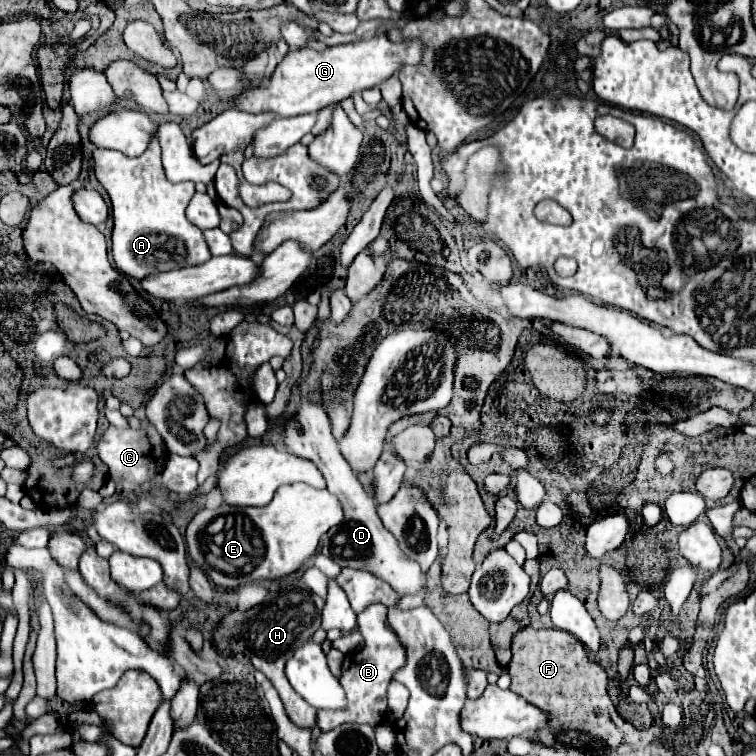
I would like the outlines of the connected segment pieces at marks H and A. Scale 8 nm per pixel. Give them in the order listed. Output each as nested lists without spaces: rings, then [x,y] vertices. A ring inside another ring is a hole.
[[[280,589],[280,591],[270,591],[264,599],[264,603],[248,609],[248,611],[240,611],[240,609],[232,609],[228,613],[222,615],[222,619],[218,621],[218,625],[212,629],[210,635],[210,645],[216,653],[224,655],[224,657],[232,657],[236,655],[238,659],[248,657],[250,663],[254,665],[254,669],[262,671],[272,685],[276,687],[286,715],[290,717],[290,721],[294,725],[300,727],[316,727],[316,709],[312,709],[312,705],[308,705],[288,683],[286,675],[284,675],[284,665],[290,659],[290,655],[294,653],[294,649],[308,641],[314,631],[320,627],[320,617],[322,617],[322,609],[324,609],[324,599],[320,595],[316,595],[314,591],[302,591],[302,589]]]
[[[152,139],[146,153],[134,159],[120,151],[94,149],[94,163],[96,177],[112,201],[112,259],[122,273],[142,281],[156,271],[200,265],[212,257],[202,229],[196,229],[184,213],[194,193],[194,183],[170,183],[166,179],[158,139]]]

